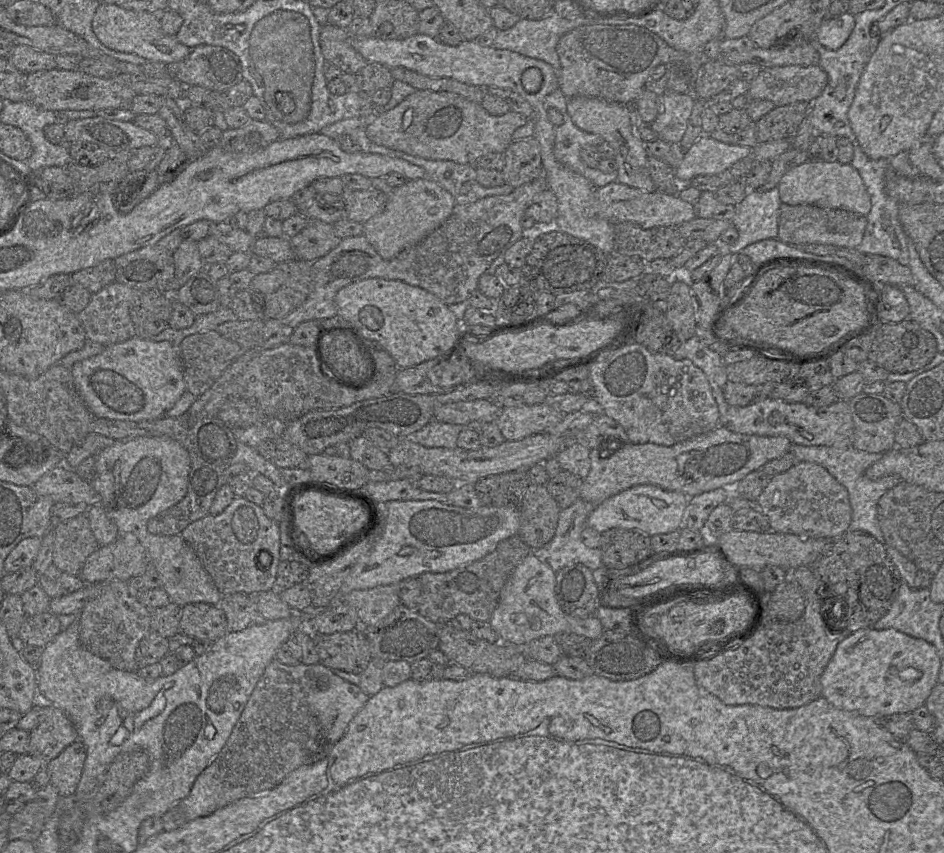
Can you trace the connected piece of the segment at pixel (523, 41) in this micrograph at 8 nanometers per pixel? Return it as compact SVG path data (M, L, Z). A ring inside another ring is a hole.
M552 11L549 15L539 20L521 18L515 25L507 30L498 31L492 47L496 49L510 50L524 56L542 60L556 70L560 68L560 60L556 50L559 39L567 32L583 26L592 24L611 24L608 20L600 19L593 22L590 19L579 16L576 19L566 19Z

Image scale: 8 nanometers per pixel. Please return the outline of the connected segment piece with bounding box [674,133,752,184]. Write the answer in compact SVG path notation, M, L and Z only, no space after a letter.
M703 133L685 152L681 164L674 170L679 184L699 175L716 175L737 161L749 156L752 148L720 142Z

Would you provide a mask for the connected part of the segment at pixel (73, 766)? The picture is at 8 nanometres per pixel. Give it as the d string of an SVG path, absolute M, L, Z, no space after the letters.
M78 739L47 763L50 784L57 789L61 798L72 798L81 779L85 760L85 745Z

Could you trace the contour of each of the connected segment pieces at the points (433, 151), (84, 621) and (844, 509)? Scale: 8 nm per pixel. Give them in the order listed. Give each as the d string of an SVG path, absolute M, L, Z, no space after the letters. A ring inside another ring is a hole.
M415 90L394 108L376 113L367 121L366 135L379 146L412 156L474 165L486 154L503 153L513 141L514 131L528 120L513 110L493 115L481 103L456 93Z
M109 580L100 584L101 593L89 601L80 613L80 643L114 668L136 672L136 650L141 640L151 631L151 610L130 595L127 581Z
M798 462L789 470L771 477L756 503L768 518L771 531L776 533L836 539L850 530L852 508L846 488L815 463Z

